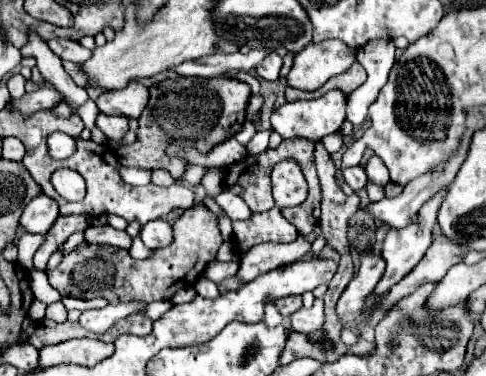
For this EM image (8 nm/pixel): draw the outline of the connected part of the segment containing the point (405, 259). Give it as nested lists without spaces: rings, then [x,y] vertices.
[[[448,188],[440,190],[436,196],[432,196],[420,210],[418,210],[418,218],[412,226],[406,226],[406,228],[400,228],[400,230],[390,230],[386,240],[384,240],[384,248],[382,248],[382,258],[386,260],[386,272],[382,276],[382,280],[378,282],[378,288],[376,288],[376,294],[384,294],[386,290],[390,290],[398,280],[402,280],[420,260],[422,256],[426,254],[428,246],[432,244],[432,236],[434,236],[434,228],[436,228],[436,214],[440,210],[440,204],[442,200],[446,198],[446,192]]]

